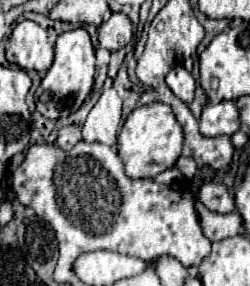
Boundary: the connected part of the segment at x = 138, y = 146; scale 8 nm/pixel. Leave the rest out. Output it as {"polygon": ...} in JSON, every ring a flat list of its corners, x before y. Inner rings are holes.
{"polygon":[[151,103,133,109,133,113,125,119,125,125,117,137,119,157,125,165,125,173,131,179,147,179,155,177,161,171,175,165,181,155,183,131,181,125,175,121,173,111,165,103]]}

